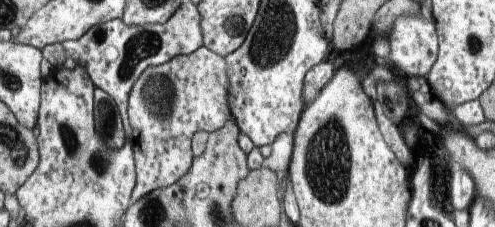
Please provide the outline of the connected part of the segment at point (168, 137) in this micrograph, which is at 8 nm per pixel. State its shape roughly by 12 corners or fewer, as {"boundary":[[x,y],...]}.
{"boundary":[[225,57],[146,68],[129,97],[132,202],[178,183],[232,119]]}

